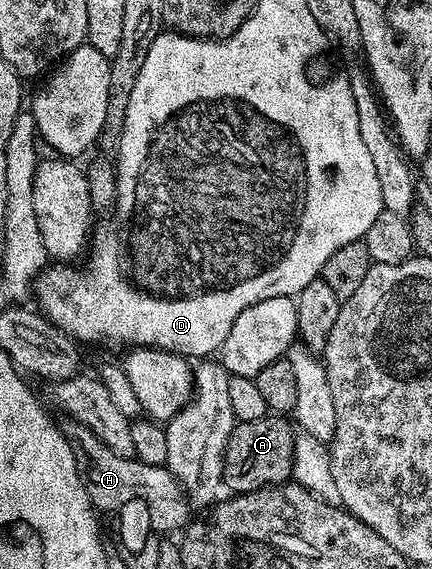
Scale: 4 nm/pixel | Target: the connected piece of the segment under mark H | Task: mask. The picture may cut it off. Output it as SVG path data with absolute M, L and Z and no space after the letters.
M68 423L63 426L63 431L68 436L68 442L74 451L76 466L80 472L80 478L84 481L86 495L90 495L92 500L93 509L118 511L126 503L141 501L150 511L152 525L161 535L179 534L189 524L188 494L164 465L147 465L137 460L135 456L118 455L113 449L103 445L90 430L82 425Z

